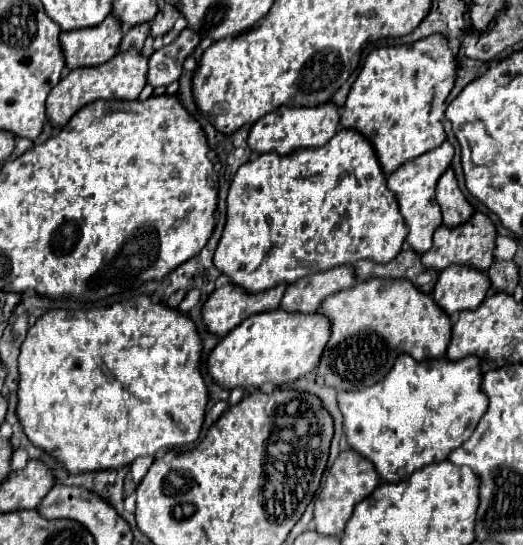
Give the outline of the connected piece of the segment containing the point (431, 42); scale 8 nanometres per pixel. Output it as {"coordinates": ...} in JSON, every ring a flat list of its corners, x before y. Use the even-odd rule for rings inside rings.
{"coordinates":[[431,34,413,44,375,48,367,56,341,108,341,126,359,130,369,138,385,174,391,174,407,160,445,142,441,120,447,110,445,100,455,86,457,70,457,54,451,52,447,38,441,34]]}

